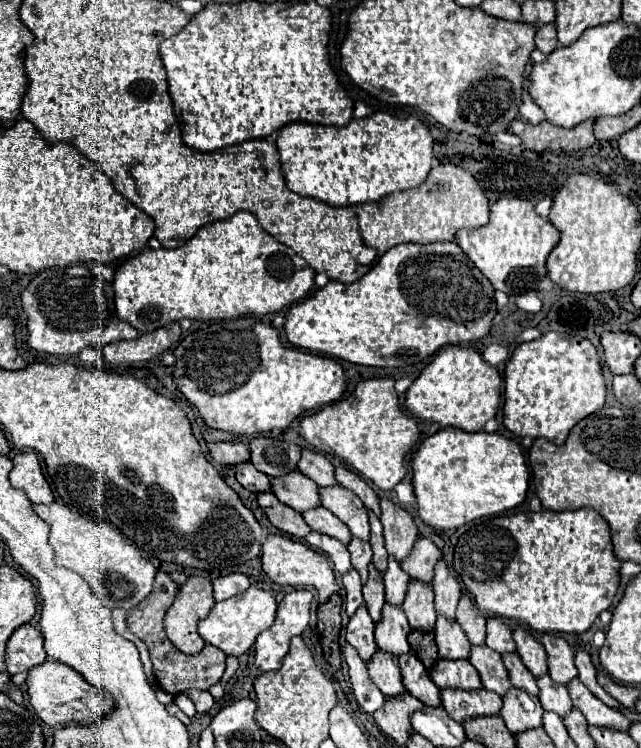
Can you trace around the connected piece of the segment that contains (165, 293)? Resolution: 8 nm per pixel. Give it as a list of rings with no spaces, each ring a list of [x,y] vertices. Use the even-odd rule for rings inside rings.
[[[238,212],[236,216],[220,222],[206,224],[188,240],[188,244],[174,250],[144,248],[116,270],[114,276],[114,300],[120,320],[130,322],[138,332],[152,332],[164,324],[190,318],[208,322],[246,316],[246,314],[274,314],[294,302],[304,300],[314,288],[316,272],[300,258],[292,248],[270,236],[250,212]]]

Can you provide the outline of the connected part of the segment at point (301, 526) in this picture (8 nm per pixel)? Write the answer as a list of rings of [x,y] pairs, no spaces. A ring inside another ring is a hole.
[[[272,492],[258,494],[256,500],[258,500],[258,506],[264,510],[264,514],[268,516],[270,524],[276,526],[278,530],[282,530],[290,536],[296,536],[296,538],[304,538],[310,532],[310,528],[302,520],[302,514],[280,504],[280,500],[276,500],[276,496],[272,496]]]

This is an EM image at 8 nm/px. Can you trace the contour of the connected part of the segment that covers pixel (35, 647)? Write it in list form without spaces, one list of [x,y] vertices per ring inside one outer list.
[[[32,624],[20,626],[8,640],[6,646],[6,670],[10,674],[28,672],[30,668],[46,660],[44,638],[38,628]]]

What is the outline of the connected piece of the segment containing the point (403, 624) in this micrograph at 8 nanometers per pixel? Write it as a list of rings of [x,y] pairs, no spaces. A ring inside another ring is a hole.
[[[384,604],[382,618],[376,622],[376,644],[384,652],[392,652],[394,656],[400,656],[402,652],[410,652],[408,646],[408,620],[400,606]]]

